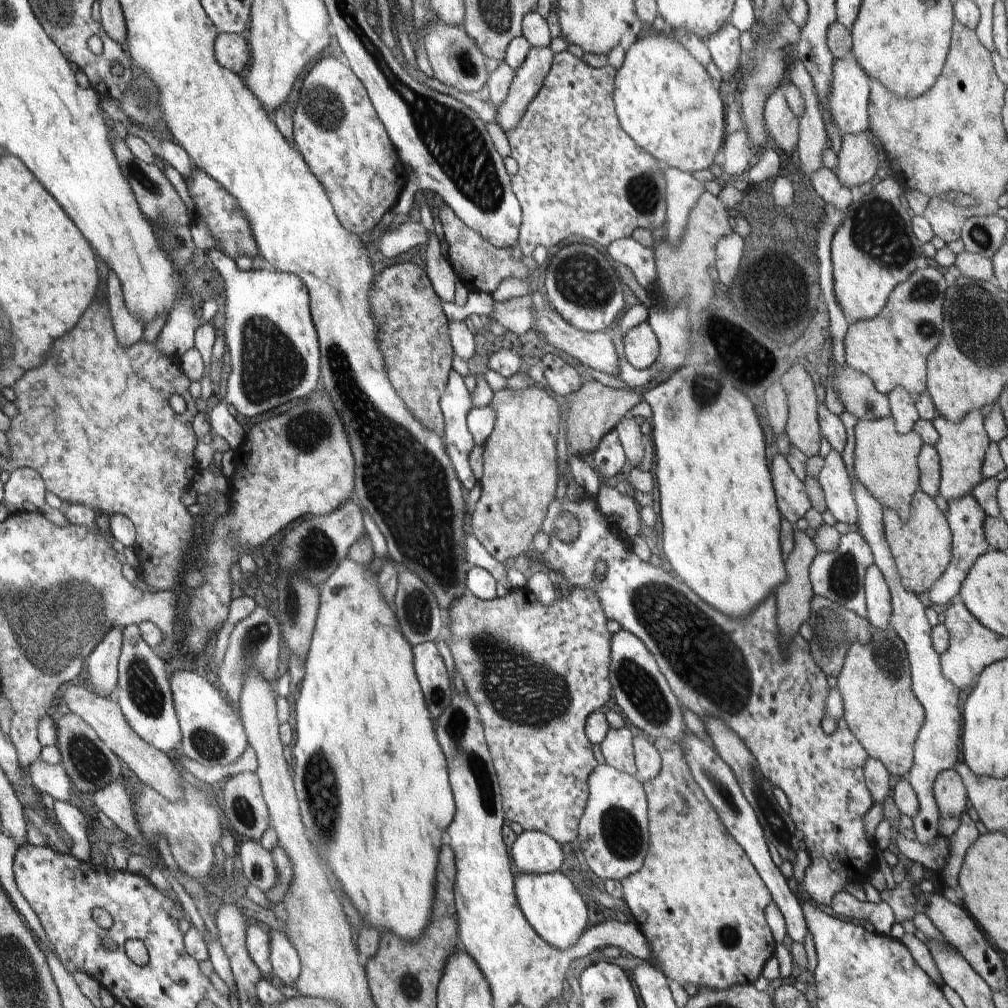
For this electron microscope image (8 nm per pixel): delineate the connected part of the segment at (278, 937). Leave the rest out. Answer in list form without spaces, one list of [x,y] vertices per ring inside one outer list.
[[[269,930],[269,962],[271,976],[277,976],[285,986],[295,990],[295,980],[301,974],[301,960],[289,938],[279,930]]]

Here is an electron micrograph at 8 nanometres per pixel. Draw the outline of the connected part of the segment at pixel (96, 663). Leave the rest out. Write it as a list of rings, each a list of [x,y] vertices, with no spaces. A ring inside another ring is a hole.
[[[111,626],[107,634],[99,640],[93,652],[85,660],[89,690],[101,698],[111,698],[117,688],[117,662],[123,646],[123,630],[119,626]]]

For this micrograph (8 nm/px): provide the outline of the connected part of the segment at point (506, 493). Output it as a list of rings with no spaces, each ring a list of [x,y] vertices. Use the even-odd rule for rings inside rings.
[[[533,386],[523,392],[513,394],[511,390],[501,390],[495,392],[491,398],[491,408],[495,410],[495,428],[485,440],[483,446],[483,476],[479,480],[481,484],[481,496],[475,504],[475,512],[469,516],[469,530],[471,534],[479,540],[479,544],[487,550],[491,558],[501,562],[505,566],[507,558],[517,558],[519,554],[525,554],[531,546],[531,538],[535,532],[539,532],[539,526],[543,524],[547,516],[549,504],[555,500],[555,480],[559,476],[557,472],[557,458],[555,458],[555,440],[557,440],[557,430],[559,430],[559,406],[563,402],[555,402],[549,398],[543,388]],[[505,498],[515,498],[521,508],[525,510],[525,518],[519,522],[509,522],[501,514],[501,502]]]

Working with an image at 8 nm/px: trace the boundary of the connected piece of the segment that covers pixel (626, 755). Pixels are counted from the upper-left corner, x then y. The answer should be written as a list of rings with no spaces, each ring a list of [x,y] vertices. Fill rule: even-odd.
[[[627,728],[609,730],[605,740],[599,744],[599,748],[607,766],[635,778],[637,768],[635,768],[635,756],[633,756],[633,736]]]

